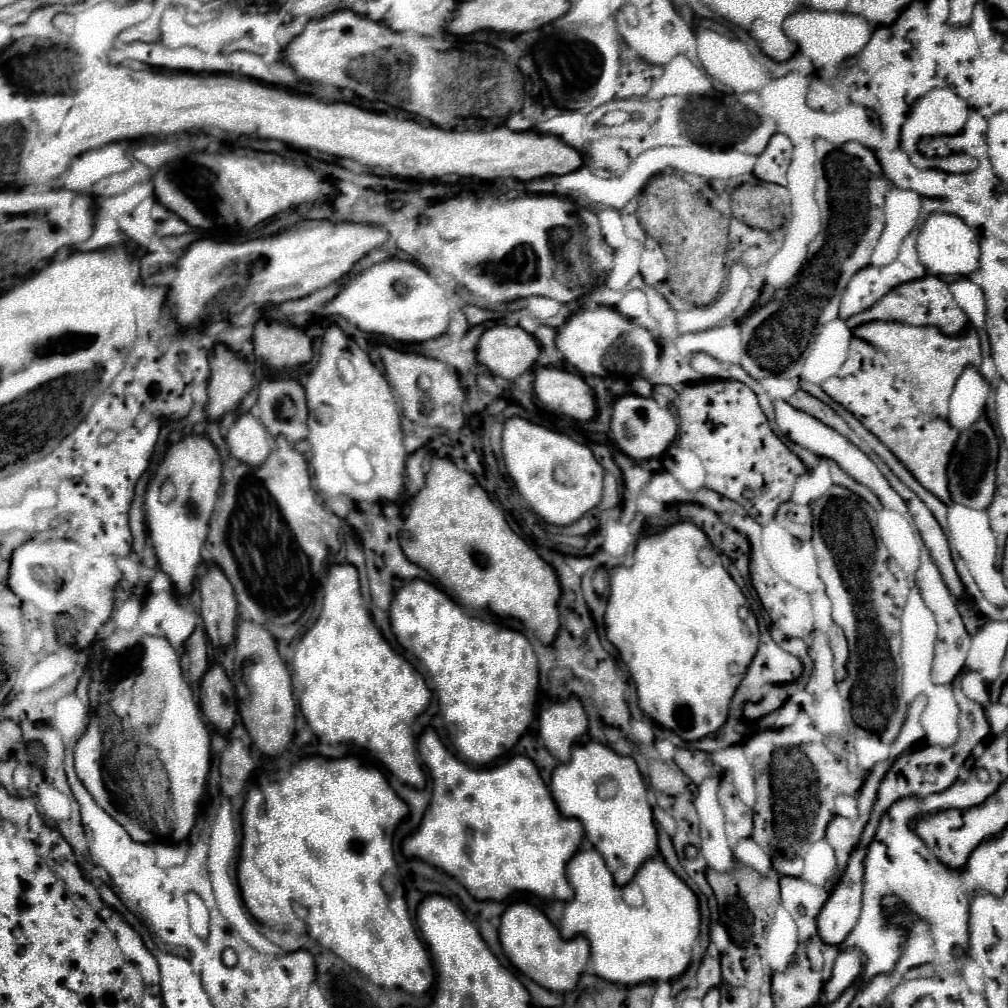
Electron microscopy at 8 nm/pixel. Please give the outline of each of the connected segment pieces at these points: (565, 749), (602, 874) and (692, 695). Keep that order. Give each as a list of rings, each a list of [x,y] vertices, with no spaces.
[[[570,696],[564,702],[552,702],[540,710],[538,716],[538,734],[546,750],[560,762],[570,760],[572,742],[586,734],[588,718],[582,702],[576,696]]]
[[[594,848],[578,850],[570,858],[566,874],[574,888],[574,898],[564,906],[560,936],[566,940],[574,936],[588,938],[590,960],[600,978],[632,986],[640,982],[672,980],[688,968],[692,944],[700,930],[698,898],[664,860],[650,858],[638,868],[634,884],[644,896],[644,904],[638,908],[624,902],[622,888],[614,886],[602,854]]]
[[[688,520],[670,524],[666,530],[660,530],[656,534],[642,534],[638,538],[638,544],[634,550],[634,564],[630,568],[618,566],[610,572],[610,598],[608,598],[608,606],[606,606],[606,614],[604,614],[606,636],[618,648],[619,657],[630,672],[636,686],[638,706],[641,711],[646,716],[654,718],[657,725],[676,732],[682,740],[700,740],[702,736],[716,732],[728,716],[728,708],[730,708],[730,700],[734,696],[734,690],[738,688],[738,682],[744,678],[746,666],[750,664],[750,658],[754,658],[754,650],[758,648],[759,644],[759,628],[756,617],[750,609],[740,607],[744,602],[746,602],[746,597],[742,590],[722,566],[720,552],[708,542],[706,534],[696,524],[692,524]]]

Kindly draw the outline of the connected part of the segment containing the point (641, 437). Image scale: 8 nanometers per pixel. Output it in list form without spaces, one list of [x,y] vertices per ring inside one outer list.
[[[628,394],[620,396],[614,402],[614,412],[612,412],[612,434],[618,444],[618,448],[628,454],[634,460],[646,460],[660,456],[670,442],[676,436],[676,420],[670,414],[668,408],[660,408],[654,398],[644,398],[638,394]]]

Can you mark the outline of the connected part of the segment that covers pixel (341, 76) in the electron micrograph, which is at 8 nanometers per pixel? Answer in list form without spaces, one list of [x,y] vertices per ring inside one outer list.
[[[340,10],[340,12],[328,14],[322,20],[310,20],[304,32],[288,44],[288,48],[284,50],[284,58],[288,60],[288,64],[292,64],[296,74],[304,80],[330,84],[336,88],[358,90],[358,82],[348,76],[348,64],[358,56],[392,46],[392,42],[398,38],[400,34],[392,32],[388,26],[384,28],[384,24],[380,22],[364,18],[350,10]]]

